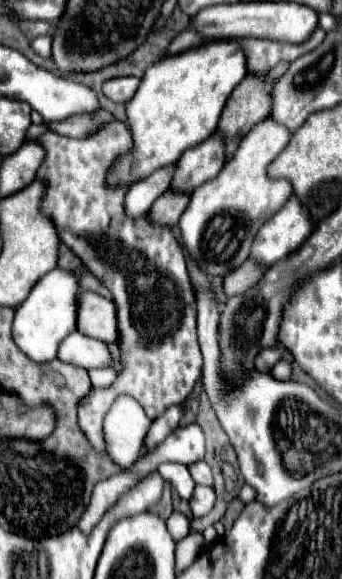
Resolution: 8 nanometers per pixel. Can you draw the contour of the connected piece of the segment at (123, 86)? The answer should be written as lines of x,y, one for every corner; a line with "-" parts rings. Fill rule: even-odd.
118,77
118,79
110,79
102,85
102,93
116,103
126,103
132,99
132,95
136,93
140,85
140,79
136,77

